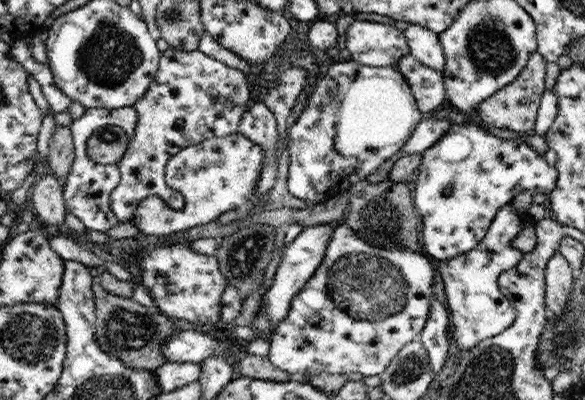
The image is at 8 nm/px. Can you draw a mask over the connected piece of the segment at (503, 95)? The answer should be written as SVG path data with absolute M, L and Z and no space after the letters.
M539 52L530 56L527 65L521 73L506 87L491 95L479 106L477 113L483 123L489 124L499 129L509 129L515 133L530 133L534 129L540 100L546 91L545 72L547 71L547 61Z

